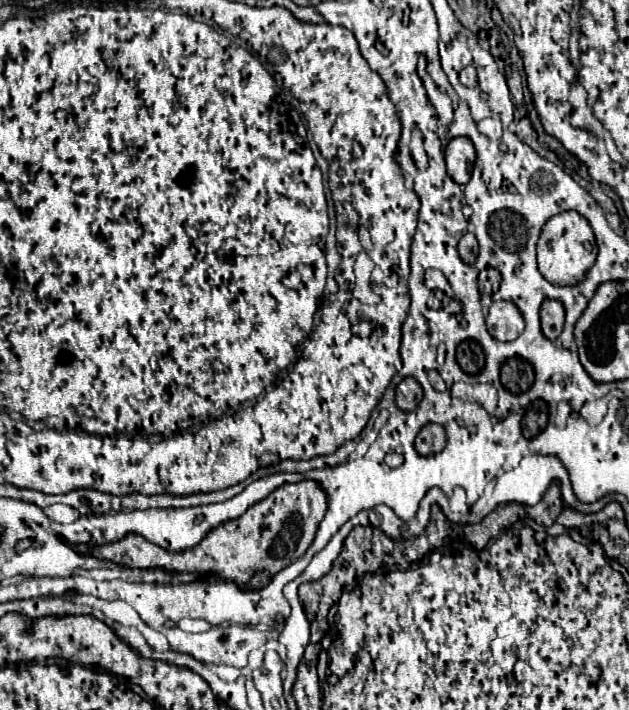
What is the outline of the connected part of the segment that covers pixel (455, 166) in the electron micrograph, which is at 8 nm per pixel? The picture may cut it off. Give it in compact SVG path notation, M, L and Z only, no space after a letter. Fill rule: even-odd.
M452 138L446 146L446 166L448 166L448 174L454 182L458 184L466 184L470 180L470 172L476 160L476 152L474 152L474 144L470 138Z

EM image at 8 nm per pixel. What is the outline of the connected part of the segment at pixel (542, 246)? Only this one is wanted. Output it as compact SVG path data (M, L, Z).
M564 210L564 212L552 216L542 226L542 234L538 238L536 252L538 252L538 268L548 282L560 284L560 286L578 284L584 278L586 270L596 260L594 232L592 232L588 220L584 216L580 216L576 210Z

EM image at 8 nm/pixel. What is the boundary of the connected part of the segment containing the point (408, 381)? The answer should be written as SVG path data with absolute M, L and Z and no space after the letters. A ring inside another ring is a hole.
M404 378L396 386L396 404L404 412L412 412L422 400L422 386L414 378Z

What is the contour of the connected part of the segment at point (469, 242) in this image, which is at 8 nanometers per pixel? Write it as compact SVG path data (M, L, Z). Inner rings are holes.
M466 232L458 244L458 252L460 252L460 258L464 262L474 262L476 256L478 256L478 240L472 232Z

